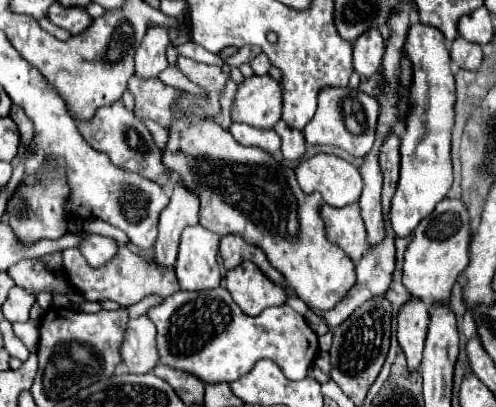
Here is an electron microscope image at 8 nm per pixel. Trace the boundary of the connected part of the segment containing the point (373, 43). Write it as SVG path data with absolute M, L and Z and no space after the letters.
M371 28L369 32L363 32L353 42L353 68L359 76L371 78L381 68L385 52L385 42L381 38L381 32L377 28Z

